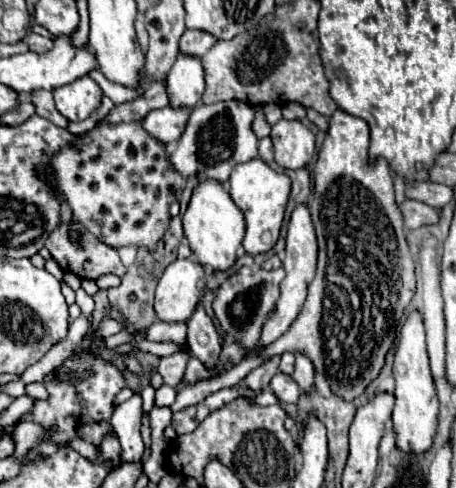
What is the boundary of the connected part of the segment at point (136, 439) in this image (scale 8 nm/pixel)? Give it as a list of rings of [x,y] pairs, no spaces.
[[[134,395],[116,407],[110,423],[120,439],[118,465],[138,463],[144,453],[144,443],[140,437],[140,417],[142,417],[142,397]]]

